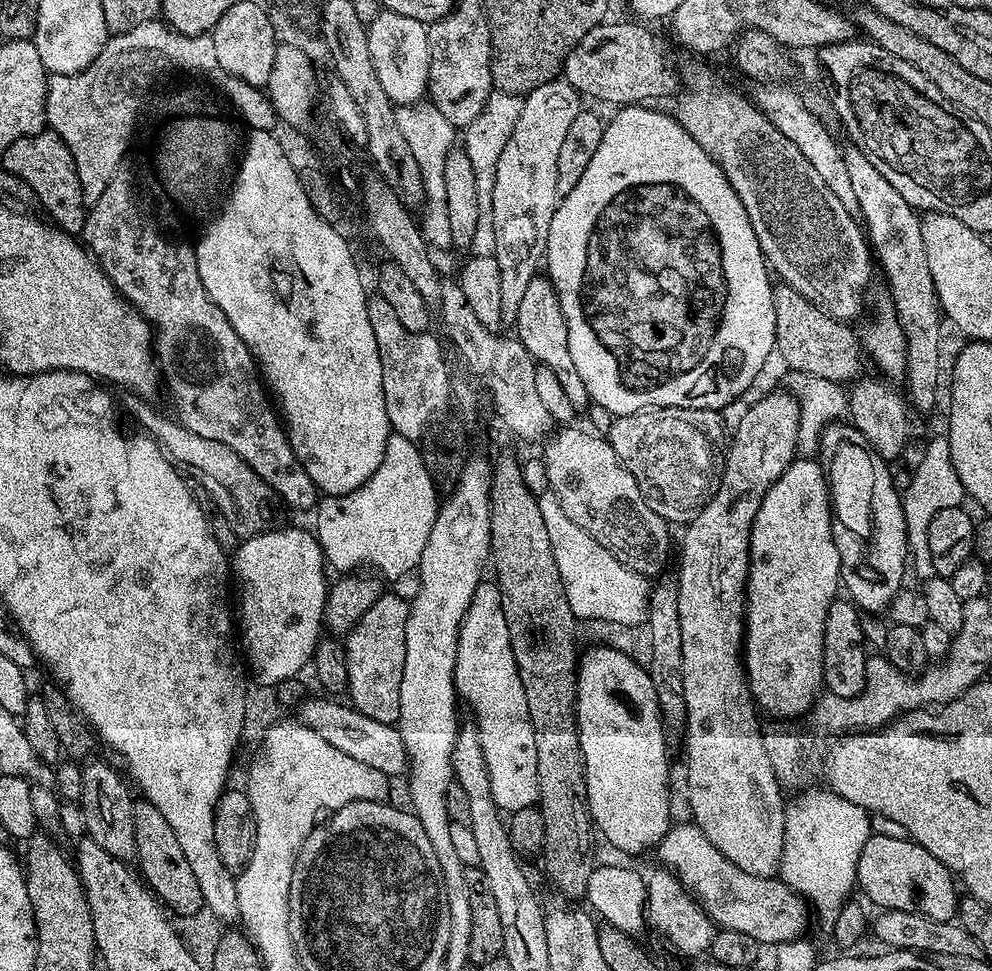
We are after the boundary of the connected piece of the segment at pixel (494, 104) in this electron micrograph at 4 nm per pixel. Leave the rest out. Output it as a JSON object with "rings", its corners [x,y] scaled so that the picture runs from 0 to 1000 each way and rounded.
{"rings":[[[497,94],[486,117],[482,117],[482,122],[478,122],[478,126],[474,126],[470,133],[470,139],[472,139],[470,156],[478,171],[478,183],[482,187],[482,204],[484,205],[482,237],[478,237],[478,249],[475,253],[475,258],[481,264],[495,264],[498,261],[498,229],[496,228],[498,179],[502,171],[502,162],[506,160],[506,153],[510,151],[510,142],[514,142],[514,137],[518,135],[518,130],[522,127],[522,117],[526,117],[527,108],[528,104],[525,100]]]}

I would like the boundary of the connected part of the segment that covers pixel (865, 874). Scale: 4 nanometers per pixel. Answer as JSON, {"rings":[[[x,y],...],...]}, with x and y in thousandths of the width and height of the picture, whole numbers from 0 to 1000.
{"rings":[[[878,860],[865,885],[863,909],[866,918],[871,918],[872,925],[877,930],[884,931],[884,936],[887,937],[919,937],[943,947],[959,947],[966,939],[966,922],[964,923],[966,910],[960,897],[950,888],[946,888],[946,884],[938,880],[938,875],[921,868],[918,863],[910,865]]]}

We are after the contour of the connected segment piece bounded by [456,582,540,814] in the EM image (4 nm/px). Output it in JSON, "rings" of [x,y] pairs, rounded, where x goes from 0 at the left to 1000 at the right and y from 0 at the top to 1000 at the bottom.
{"rings":[[[486,599],[478,608],[478,616],[472,625],[470,636],[464,646],[464,664],[460,675],[460,712],[463,720],[476,728],[478,745],[484,756],[486,777],[490,781],[490,793],[494,797],[494,814],[500,831],[515,838],[535,832],[544,823],[542,809],[542,772],[538,772],[538,752],[530,727],[530,715],[526,715],[526,698],[522,698],[522,686],[516,677],[514,649],[510,649],[510,636],[504,623],[504,607],[499,600]]]}

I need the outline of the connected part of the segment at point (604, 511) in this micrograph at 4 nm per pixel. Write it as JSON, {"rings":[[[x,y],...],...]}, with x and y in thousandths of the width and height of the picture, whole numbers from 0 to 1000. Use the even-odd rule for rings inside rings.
{"rings":[[[581,440],[557,444],[547,458],[546,473],[554,506],[571,525],[571,533],[579,542],[587,542],[603,562],[611,562],[627,583],[660,595],[673,581],[673,537],[655,525],[647,505],[643,505],[643,496],[639,496],[639,488],[627,480],[612,451]]]}

